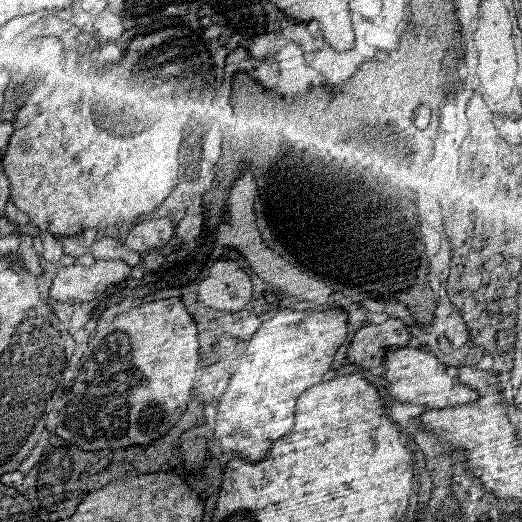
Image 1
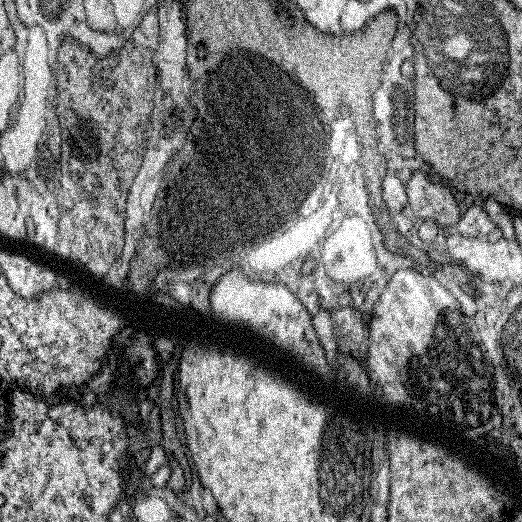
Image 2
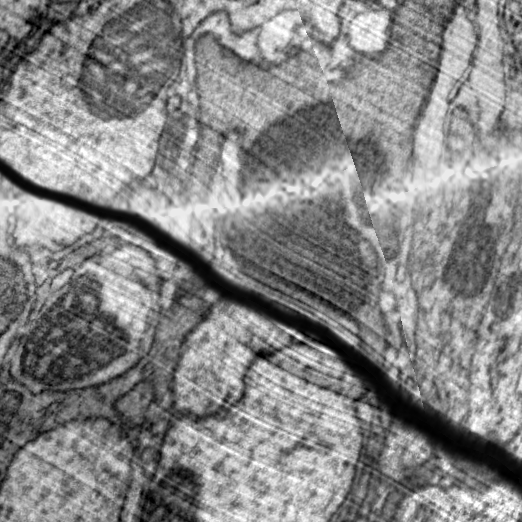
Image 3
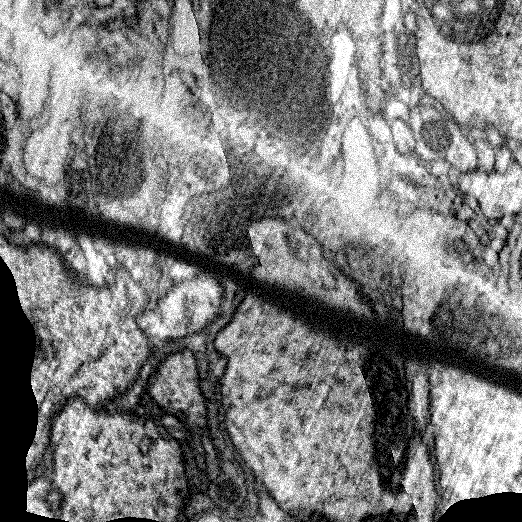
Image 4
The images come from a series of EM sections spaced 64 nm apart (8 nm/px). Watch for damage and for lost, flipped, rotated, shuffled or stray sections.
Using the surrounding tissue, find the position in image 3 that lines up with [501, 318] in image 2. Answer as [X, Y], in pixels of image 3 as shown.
[31, 281]

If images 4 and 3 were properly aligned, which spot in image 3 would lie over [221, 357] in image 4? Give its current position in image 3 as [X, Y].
[363, 404]

